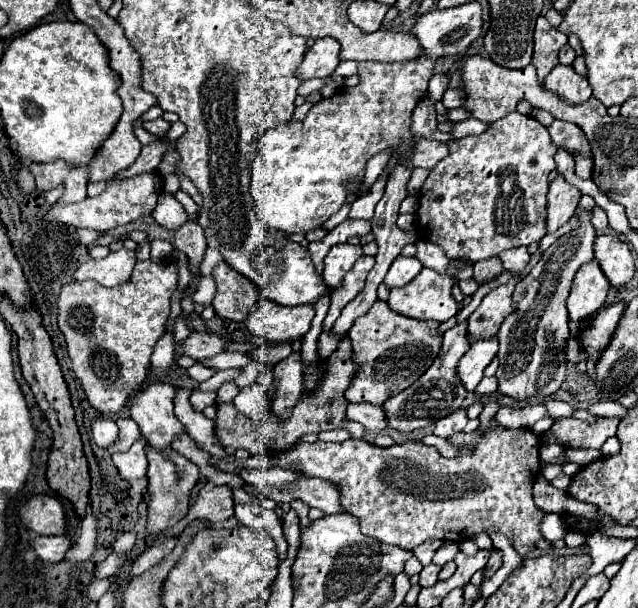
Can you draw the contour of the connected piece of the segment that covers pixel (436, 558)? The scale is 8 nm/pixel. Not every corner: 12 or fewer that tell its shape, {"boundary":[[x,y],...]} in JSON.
{"boundary":[[445,545],[433,555],[433,563],[441,567],[453,561],[459,545]]}

